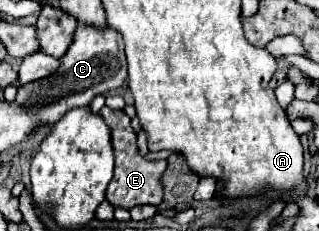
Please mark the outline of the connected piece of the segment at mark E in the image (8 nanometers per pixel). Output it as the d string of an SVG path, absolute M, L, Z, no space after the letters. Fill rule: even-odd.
M103 106L99 112L107 126L111 128L111 142L115 152L115 174L113 180L107 186L107 200L113 206L121 206L131 210L137 204L155 204L159 206L163 200L163 182L161 176L167 170L167 160L147 160L139 154L137 148L137 134L131 128L131 120L123 110L111 110L109 106Z

